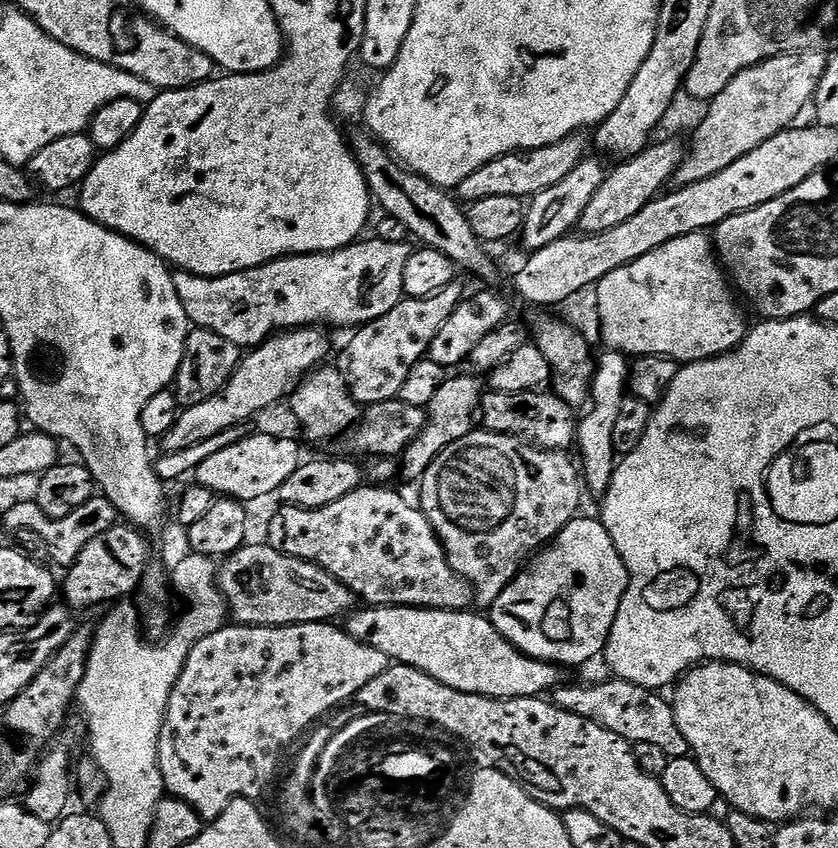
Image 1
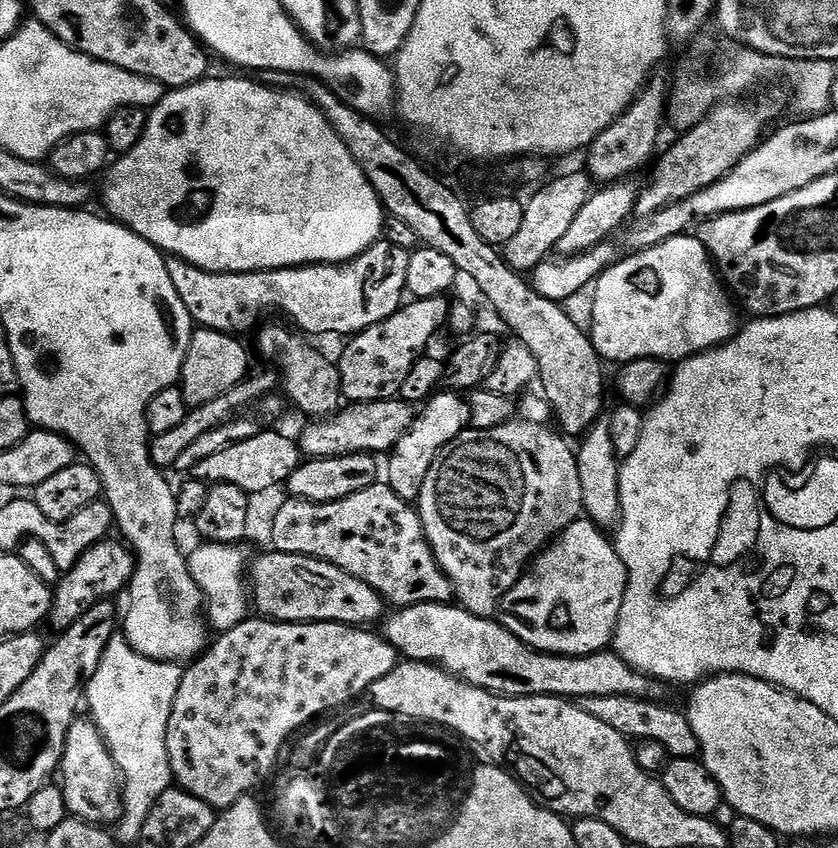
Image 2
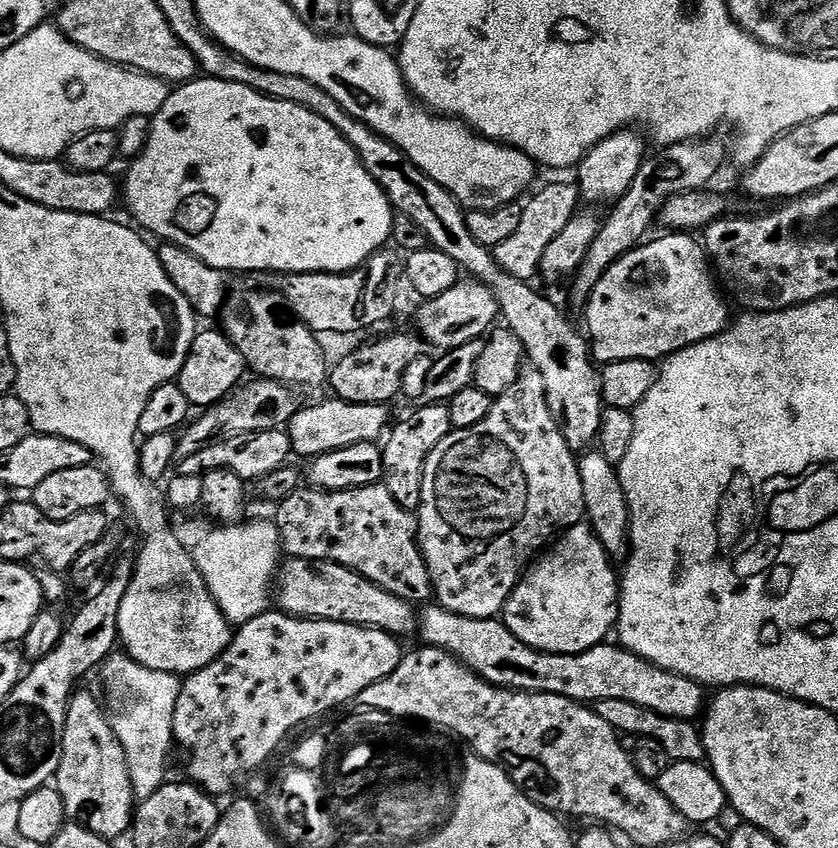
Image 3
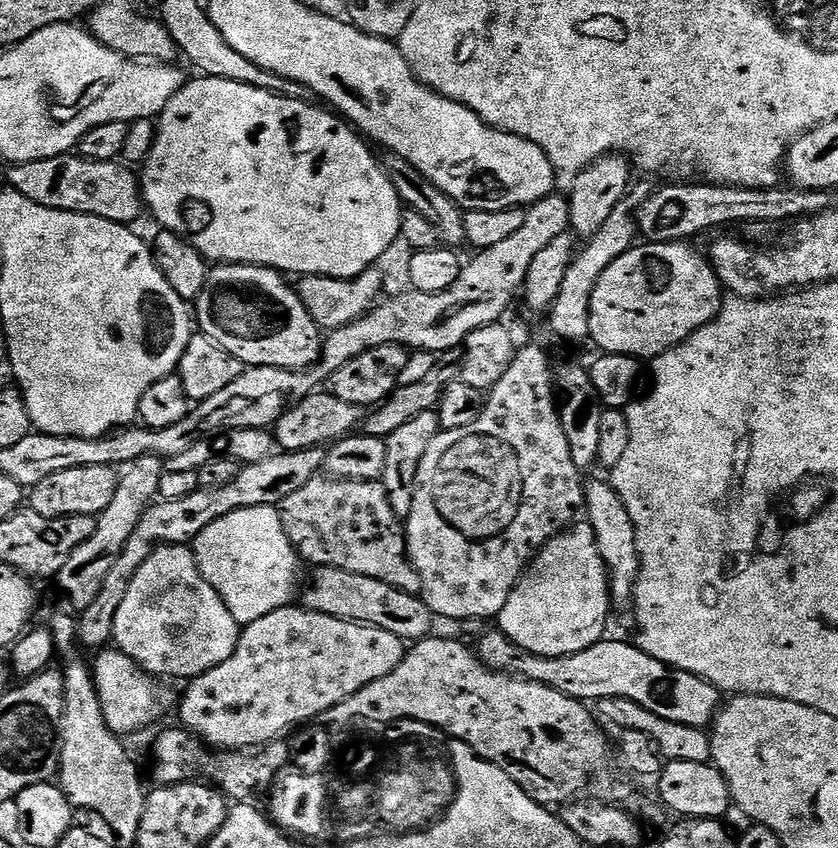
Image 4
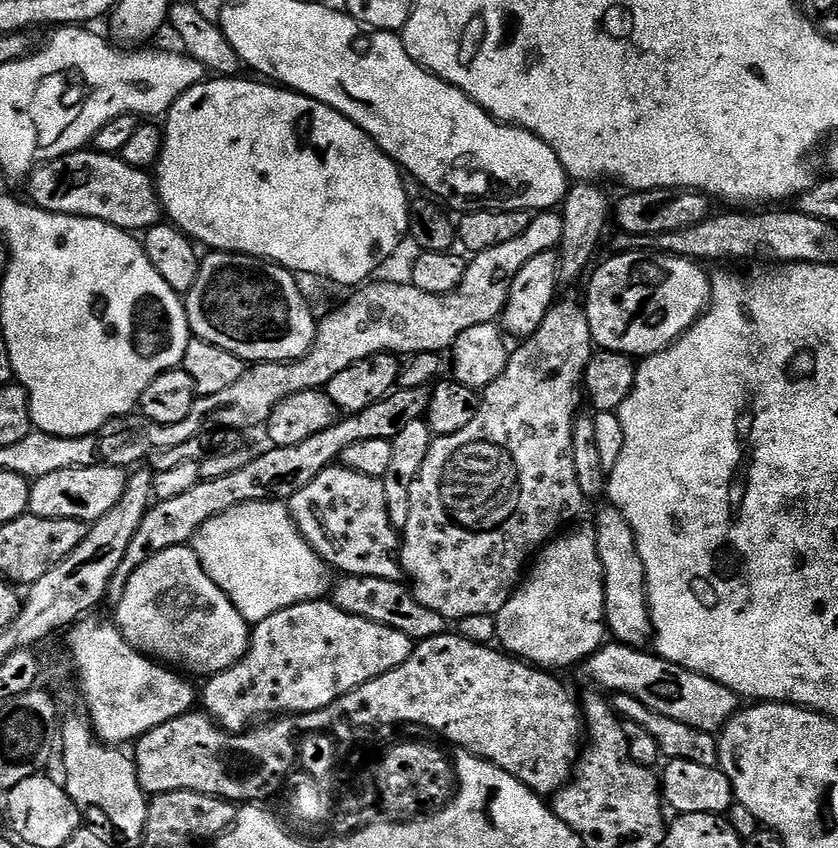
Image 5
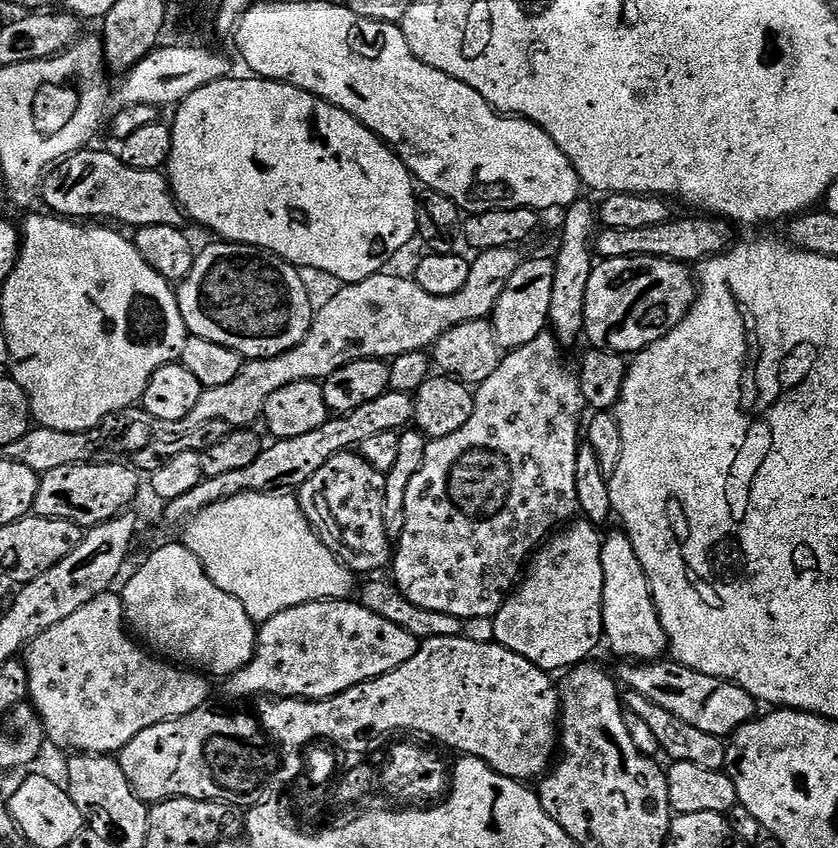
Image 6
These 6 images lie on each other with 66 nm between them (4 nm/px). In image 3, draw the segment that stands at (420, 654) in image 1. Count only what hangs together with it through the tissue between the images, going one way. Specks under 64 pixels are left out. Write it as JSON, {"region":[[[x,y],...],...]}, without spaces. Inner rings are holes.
{"region":[[[439,606],[425,607],[419,613],[418,636],[424,639],[421,641],[427,647],[449,652],[476,676],[481,676],[487,684],[496,688],[554,694],[577,702],[625,700],[675,720],[695,721],[706,708],[705,689],[698,682],[654,666],[612,642],[578,654],[540,652],[537,648],[526,646],[526,642],[519,640],[499,619],[466,618]]]}

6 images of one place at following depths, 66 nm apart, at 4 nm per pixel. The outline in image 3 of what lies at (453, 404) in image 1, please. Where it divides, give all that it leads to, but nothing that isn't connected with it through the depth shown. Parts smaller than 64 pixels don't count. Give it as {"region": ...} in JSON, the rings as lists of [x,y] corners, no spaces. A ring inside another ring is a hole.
{"region":[[[447,403],[424,404],[417,412],[412,412],[400,425],[387,433],[382,444],[384,453],[384,479],[386,490],[394,497],[394,502],[402,506],[402,510],[415,513],[422,502],[422,478],[426,470],[426,458],[452,431],[452,418]]]}

